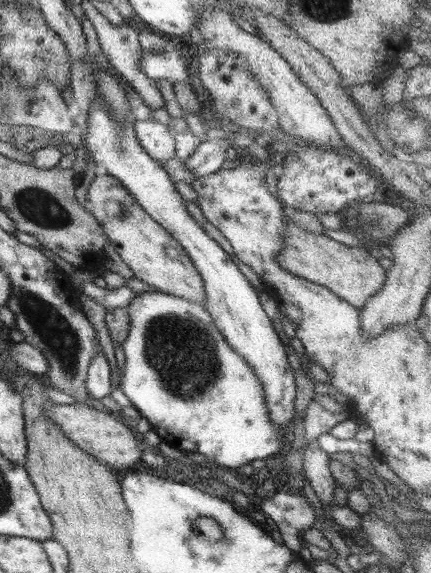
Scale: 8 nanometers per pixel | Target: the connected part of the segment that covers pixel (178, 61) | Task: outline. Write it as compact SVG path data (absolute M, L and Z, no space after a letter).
M180 46L172 47L169 51L161 54L145 52L141 66L143 72L157 82L158 80L168 80L173 84L178 81L189 84L187 65L183 60Z

